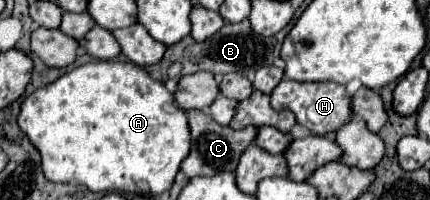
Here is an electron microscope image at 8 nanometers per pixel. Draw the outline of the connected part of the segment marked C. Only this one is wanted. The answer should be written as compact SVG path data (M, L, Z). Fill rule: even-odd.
M189 110L189 128L191 128L191 152L183 160L181 172L185 176L215 176L221 172L233 172L237 168L241 152L255 140L257 128L247 126L241 130L233 130L229 126L219 126L207 112L203 110Z

